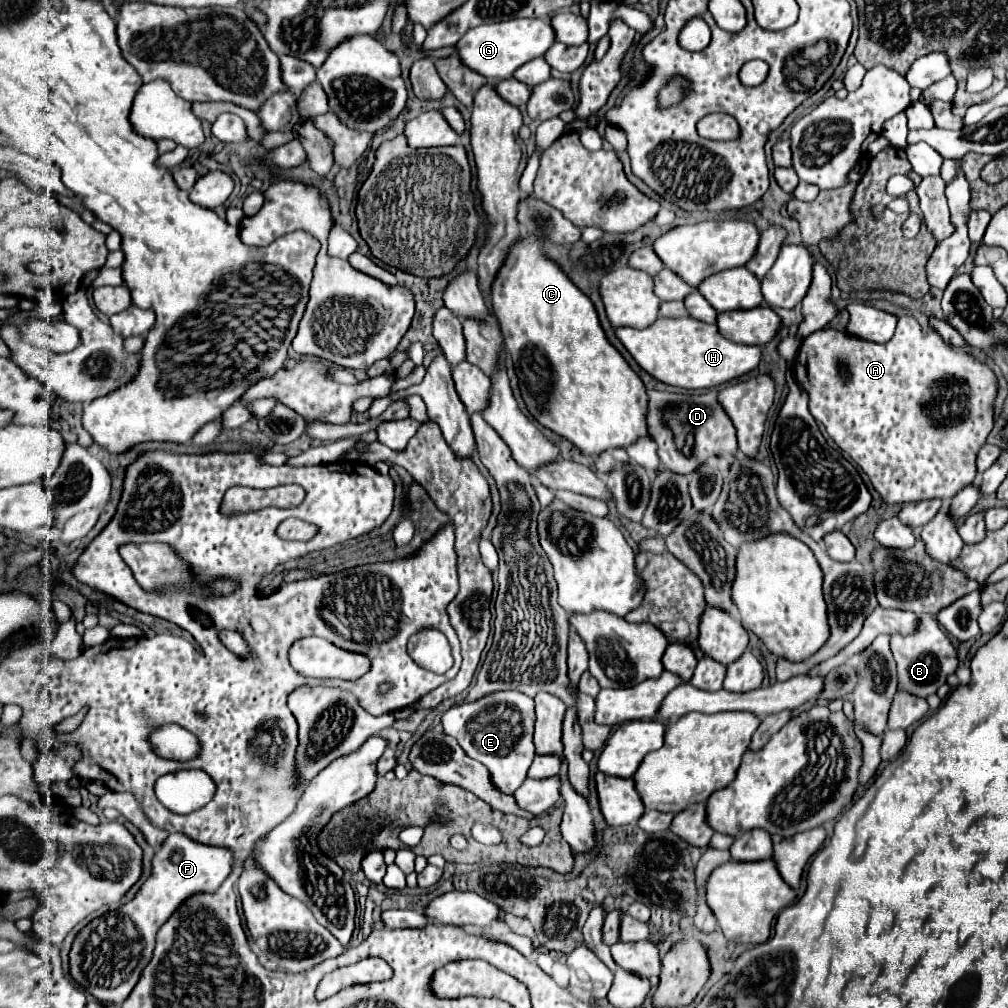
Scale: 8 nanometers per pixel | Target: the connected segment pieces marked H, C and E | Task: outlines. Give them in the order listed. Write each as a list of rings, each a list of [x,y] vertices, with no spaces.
[[[657,317],[647,329],[619,327],[615,335],[631,357],[655,379],[681,389],[711,389],[753,371],[761,359],[761,347],[731,343],[717,331],[717,325],[701,323],[693,317]]]
[[[517,241],[501,267],[491,291],[493,315],[501,325],[505,349],[513,357],[521,397],[529,413],[547,429],[571,441],[583,455],[597,457],[607,449],[629,447],[639,437],[649,437],[645,427],[647,391],[639,375],[607,341],[593,303],[569,281],[561,267],[541,255],[541,241]]]
[[[501,691],[479,699],[477,703],[467,703],[453,707],[443,713],[443,731],[457,739],[461,749],[475,761],[483,763],[497,791],[511,795],[527,777],[527,769],[533,763],[533,723],[535,709],[533,699],[519,691]]]

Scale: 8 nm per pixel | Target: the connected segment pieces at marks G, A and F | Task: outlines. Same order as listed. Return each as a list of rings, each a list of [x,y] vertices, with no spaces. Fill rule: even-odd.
[[[521,19],[521,21],[497,21],[489,25],[473,27],[457,41],[455,49],[461,57],[461,63],[465,63],[475,73],[481,73],[483,77],[491,81],[509,79],[515,69],[519,69],[523,63],[543,57],[545,51],[553,45],[555,33],[549,25],[549,19]]]
[[[913,315],[899,317],[895,335],[883,345],[833,327],[819,329],[803,339],[793,369],[809,395],[811,415],[819,419],[829,437],[859,463],[885,503],[901,505],[913,501],[913,497],[953,499],[953,489],[963,489],[975,481],[975,457],[993,429],[997,377],[987,363],[969,353],[955,351],[939,333],[925,333]],[[837,359],[849,365],[851,381],[847,385],[835,377]]]
[[[169,835],[165,839],[165,843],[155,851],[153,861],[151,861],[151,877],[141,885],[141,889],[135,893],[135,897],[129,903],[121,905],[117,911],[109,911],[109,913],[105,913],[97,919],[93,919],[89,925],[85,925],[77,933],[77,937],[71,945],[71,951],[69,951],[69,973],[71,973],[71,977],[97,1001],[101,1001],[105,1005],[109,1005],[109,1003],[121,1005],[127,999],[127,995],[131,993],[131,989],[135,987],[135,983],[137,983],[141,971],[145,969],[145,965],[151,961],[151,953],[153,953],[153,947],[155,947],[155,935],[157,935],[159,927],[181,905],[181,901],[185,901],[193,893],[199,893],[199,891],[213,893],[225,881],[225,877],[229,875],[231,865],[233,865],[233,855],[227,849],[201,845],[201,843],[191,841],[185,835]],[[125,921],[133,921],[133,925],[137,929],[135,939],[129,939],[125,935]]]

